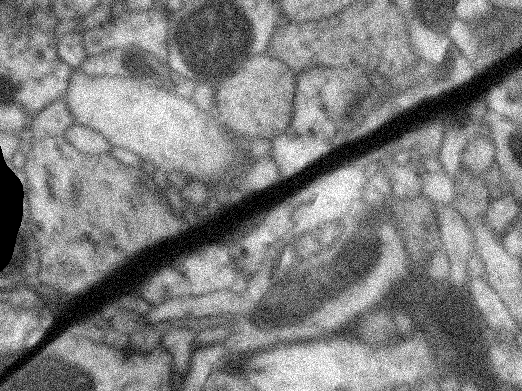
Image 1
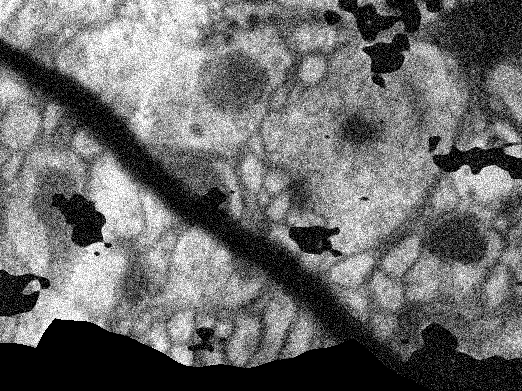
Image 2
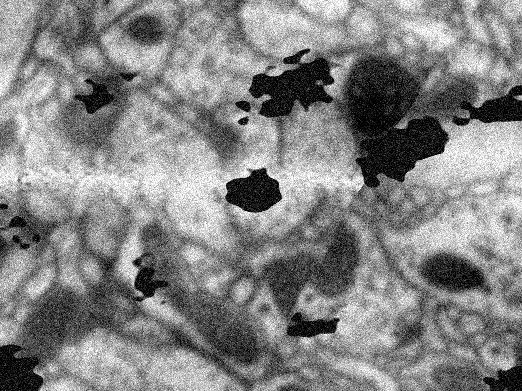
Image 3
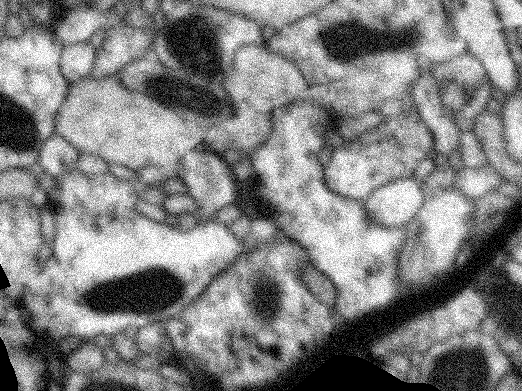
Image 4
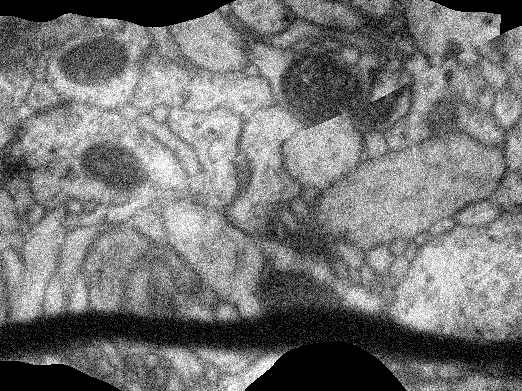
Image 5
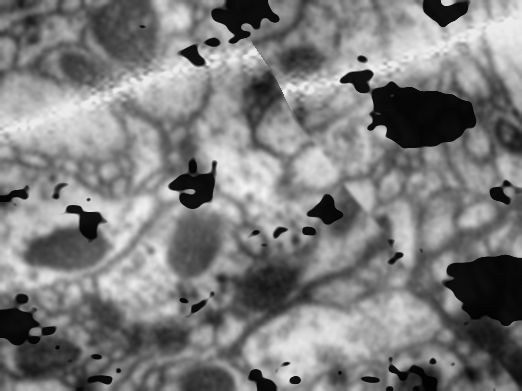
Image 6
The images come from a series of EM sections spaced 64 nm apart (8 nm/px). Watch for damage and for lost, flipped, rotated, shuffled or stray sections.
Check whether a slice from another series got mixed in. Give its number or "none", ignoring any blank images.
2

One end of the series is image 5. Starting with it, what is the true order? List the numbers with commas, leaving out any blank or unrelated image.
5, 1, 3, 6, 4

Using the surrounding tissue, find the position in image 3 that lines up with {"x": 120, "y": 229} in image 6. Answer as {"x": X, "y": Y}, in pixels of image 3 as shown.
{"x": 399, "y": 248}

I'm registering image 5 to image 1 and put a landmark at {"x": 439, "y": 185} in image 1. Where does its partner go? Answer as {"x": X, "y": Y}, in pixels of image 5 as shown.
{"x": 36, "y": 228}

